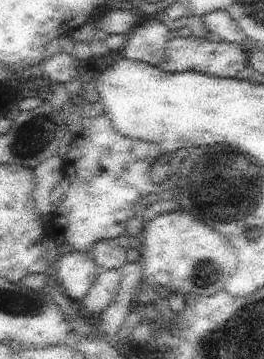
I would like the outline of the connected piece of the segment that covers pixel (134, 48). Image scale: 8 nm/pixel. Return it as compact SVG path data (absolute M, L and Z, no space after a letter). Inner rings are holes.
M155 16L147 17L129 35L124 47L125 58L157 66L165 57L169 30L166 21Z

